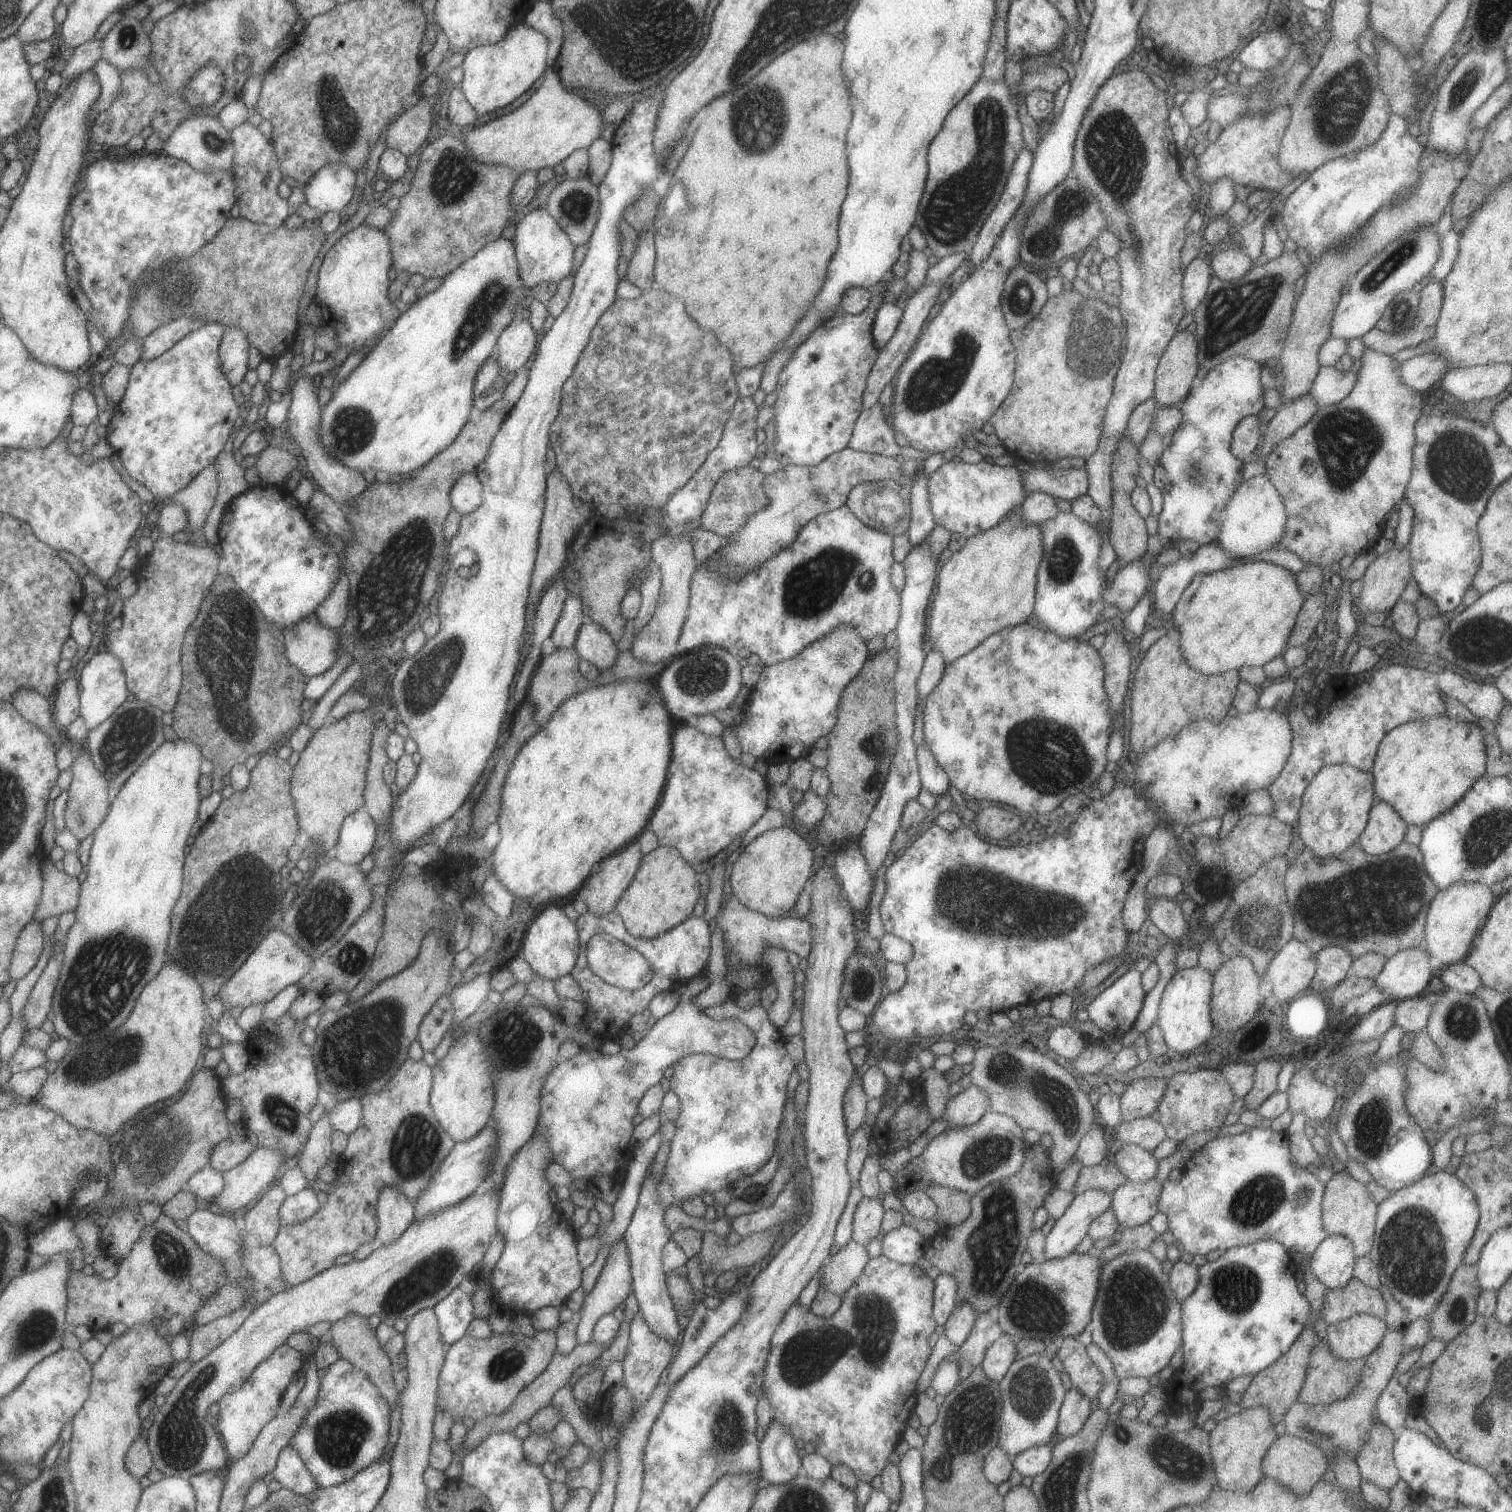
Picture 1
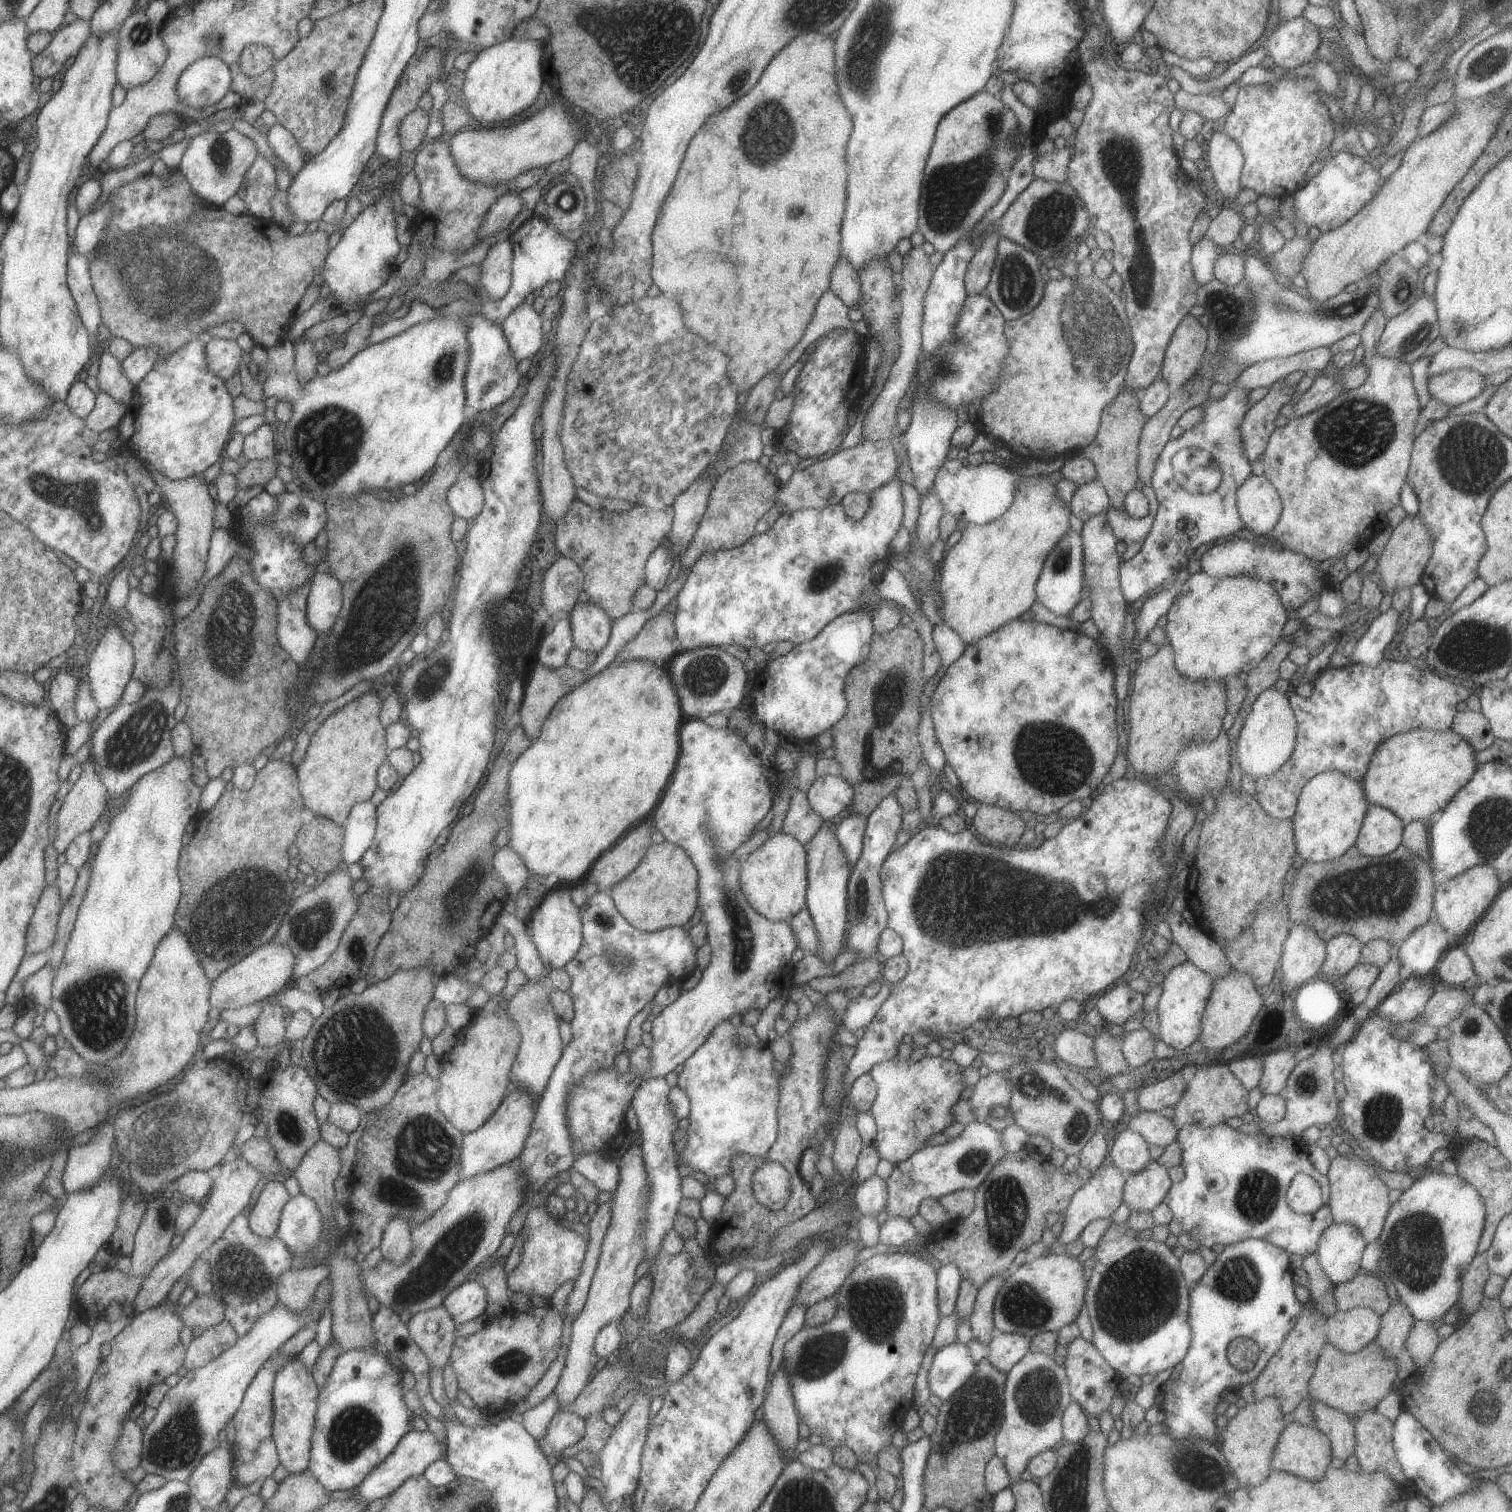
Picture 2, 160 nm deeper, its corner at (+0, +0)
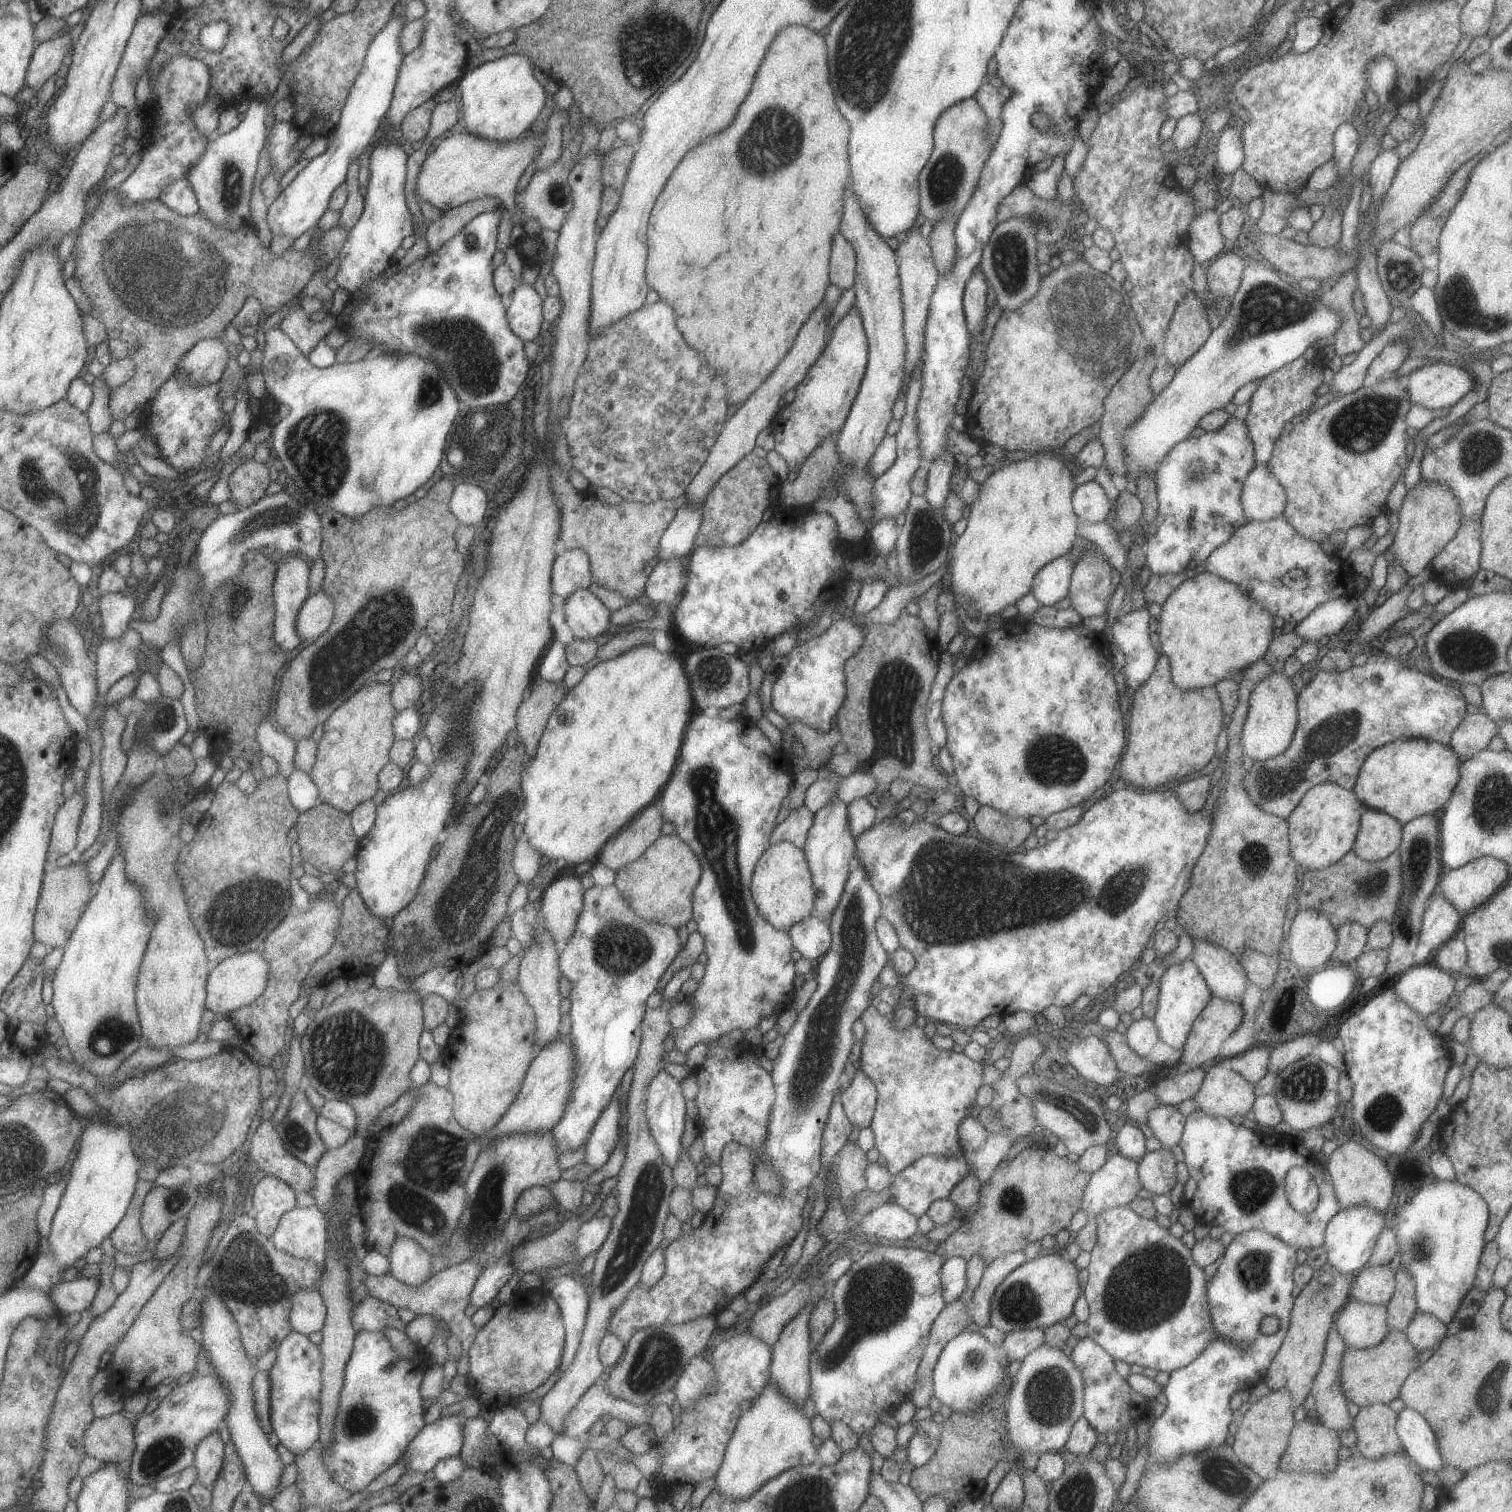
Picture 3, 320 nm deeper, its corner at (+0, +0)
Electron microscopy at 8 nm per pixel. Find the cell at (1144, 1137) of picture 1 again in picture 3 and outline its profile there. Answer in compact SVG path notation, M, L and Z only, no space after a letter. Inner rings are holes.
M1161 1105L1148 1113L1147 1125L1164 1147L1172 1148L1182 1138L1187 1117L1176 1105Z

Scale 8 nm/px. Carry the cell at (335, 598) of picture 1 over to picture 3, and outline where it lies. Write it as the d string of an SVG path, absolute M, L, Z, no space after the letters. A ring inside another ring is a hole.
M321 590L308 597L299 610L295 629L302 640L314 640L323 635L332 624L335 604Z

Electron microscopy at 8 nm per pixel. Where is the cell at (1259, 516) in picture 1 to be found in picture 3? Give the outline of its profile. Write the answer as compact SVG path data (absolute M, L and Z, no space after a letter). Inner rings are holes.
M1257 464L1243 482L1241 501L1250 520L1267 521L1283 514L1287 494L1269 466Z

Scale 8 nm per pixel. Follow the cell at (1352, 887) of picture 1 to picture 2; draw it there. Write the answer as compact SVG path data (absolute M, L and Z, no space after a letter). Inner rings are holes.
M1356 845L1351 846L1341 857L1331 861L1313 863L1306 861L1298 870L1291 885L1288 899L1289 918L1292 922L1310 925L1327 942L1336 935L1351 934L1363 946L1371 940L1384 939L1398 947L1413 930L1434 918L1433 894L1435 891L1433 868L1430 862L1415 855L1405 846L1397 846L1385 857L1364 856Z

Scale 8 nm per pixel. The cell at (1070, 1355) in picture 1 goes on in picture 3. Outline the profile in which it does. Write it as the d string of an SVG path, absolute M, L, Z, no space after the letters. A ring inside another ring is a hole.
M1086 1336L1080 1339L1073 1348L1071 1354L1076 1366L1081 1370L1084 1377L1084 1408L1086 1420L1097 1430L1098 1433L1106 1434L1125 1432L1128 1428L1136 1427L1140 1418L1151 1415L1152 1399L1137 1393L1130 1384L1116 1370L1114 1359L1092 1337ZM1136 1416L1136 1422L1134 1422Z

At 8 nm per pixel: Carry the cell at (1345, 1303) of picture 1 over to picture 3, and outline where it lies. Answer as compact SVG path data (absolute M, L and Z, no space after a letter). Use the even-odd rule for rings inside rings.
M1389 1264L1367 1265L1354 1279L1350 1300L1386 1307L1393 1297L1396 1286L1395 1272Z

